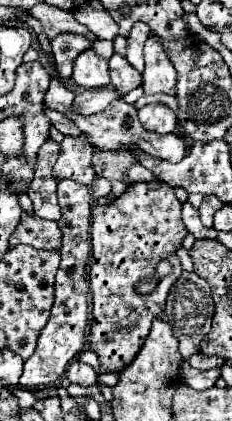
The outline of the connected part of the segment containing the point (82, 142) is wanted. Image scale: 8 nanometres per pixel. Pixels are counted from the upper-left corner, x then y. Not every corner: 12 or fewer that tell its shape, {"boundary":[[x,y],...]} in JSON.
{"boundary":[[87,134],[65,136],[53,166],[57,180],[91,186],[93,144]]}

